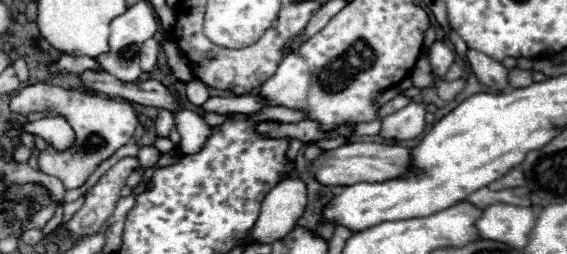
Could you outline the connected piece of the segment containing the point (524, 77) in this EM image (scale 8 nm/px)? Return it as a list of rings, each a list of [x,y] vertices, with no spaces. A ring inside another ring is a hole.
[[[511,68],[509,70],[509,84],[511,88],[525,88],[529,86],[531,80],[531,72],[529,70],[521,70],[521,68]]]

